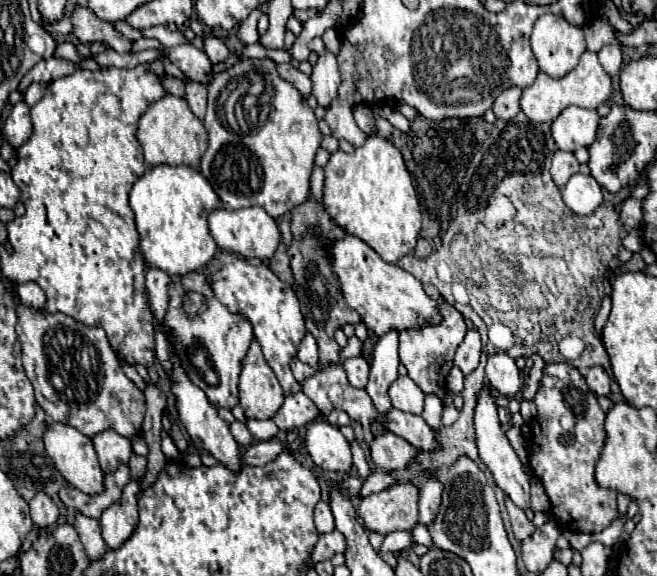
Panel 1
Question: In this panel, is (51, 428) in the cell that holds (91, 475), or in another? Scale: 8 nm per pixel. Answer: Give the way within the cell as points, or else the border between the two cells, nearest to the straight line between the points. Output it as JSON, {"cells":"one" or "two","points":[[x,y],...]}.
{"cells":"one","points":[[72,449]]}

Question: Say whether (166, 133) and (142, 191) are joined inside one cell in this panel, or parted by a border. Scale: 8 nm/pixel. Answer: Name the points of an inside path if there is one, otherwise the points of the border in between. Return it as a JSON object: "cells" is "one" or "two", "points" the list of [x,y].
{"cells":"two","points":[[148,167],[155,167],[156,165],[166,164],[171,166],[189,165],[195,168],[199,168]]}

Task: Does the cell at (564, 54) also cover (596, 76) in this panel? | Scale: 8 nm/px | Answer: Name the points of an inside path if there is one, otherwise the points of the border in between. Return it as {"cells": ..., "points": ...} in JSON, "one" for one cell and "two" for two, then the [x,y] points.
{"cells":"two","points":[[539,71],[547,73],[554,79],[564,77],[564,75],[567,75],[578,65],[580,57],[587,50]]}

